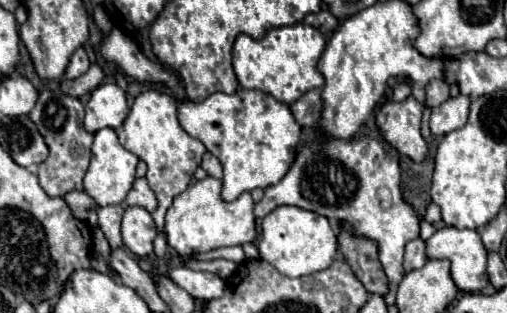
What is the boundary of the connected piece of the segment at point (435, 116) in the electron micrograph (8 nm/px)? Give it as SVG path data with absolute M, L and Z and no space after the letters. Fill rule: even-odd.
M459 94L457 98L449 98L447 102L443 102L441 106L433 108L431 114L431 132L435 136L445 136L451 130L461 128L467 122L467 114L469 114L469 96Z

